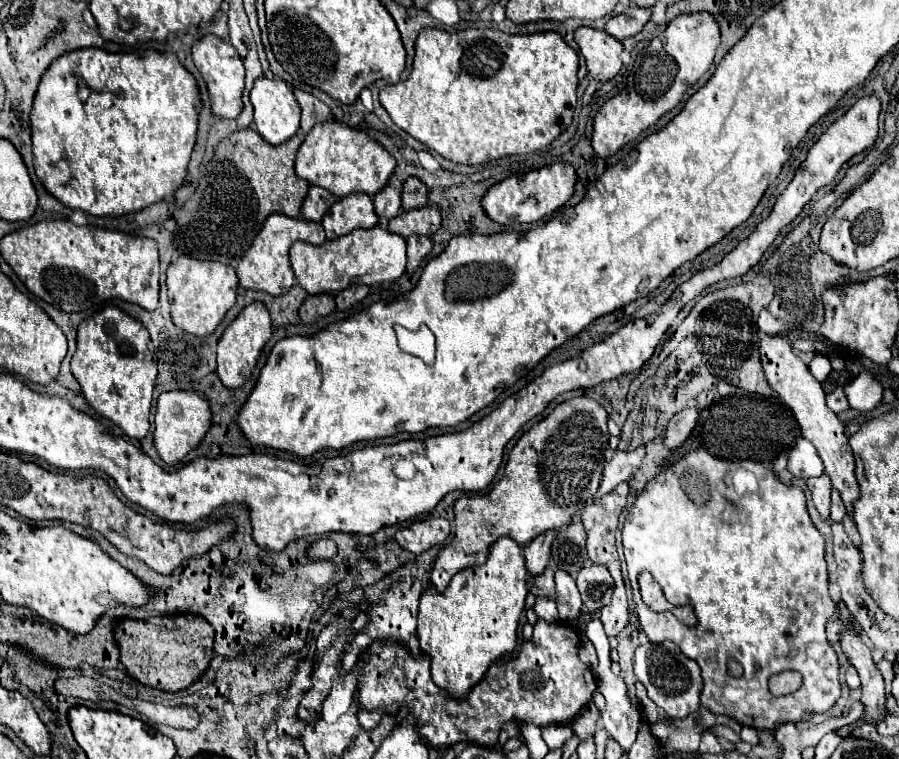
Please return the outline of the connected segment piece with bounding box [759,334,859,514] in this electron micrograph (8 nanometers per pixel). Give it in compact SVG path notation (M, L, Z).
M763 334L761 344L759 344L759 354L761 354L763 372L765 372L769 386L793 410L793 416L799 422L803 438L809 440L817 448L817 454L821 456L823 466L825 466L825 474L831 478L833 488L839 490L843 504L851 514L851 506L859 496L859 488L857 488L857 480L855 480L855 474L853 474L855 460L853 460L853 454L851 454L851 448L849 448L849 438L843 434L845 424L825 404L825 392L823 392L821 384L809 372L807 364L803 364L793 354L793 346L791 346L789 336L785 336L785 334L773 334L773 336Z

